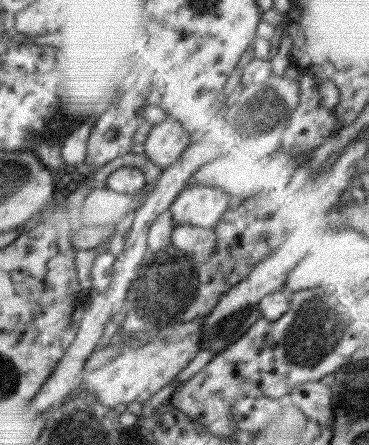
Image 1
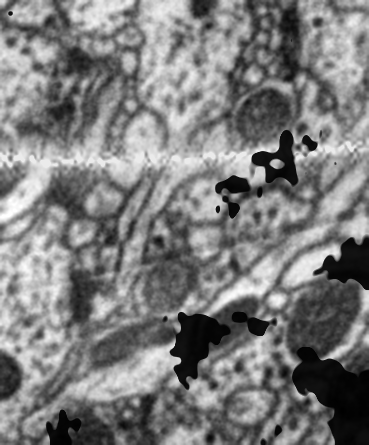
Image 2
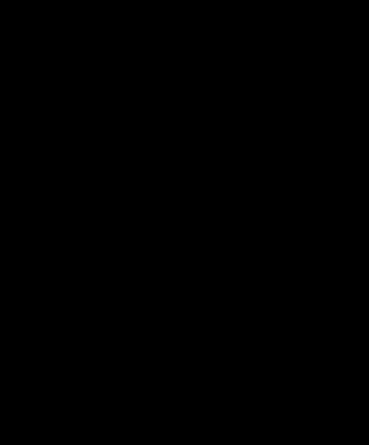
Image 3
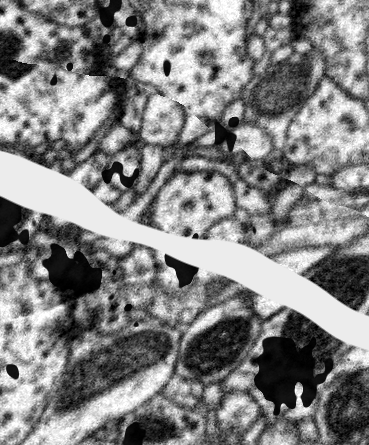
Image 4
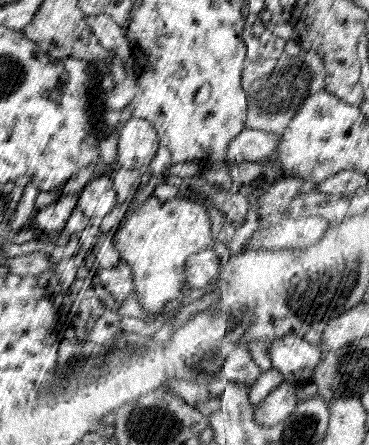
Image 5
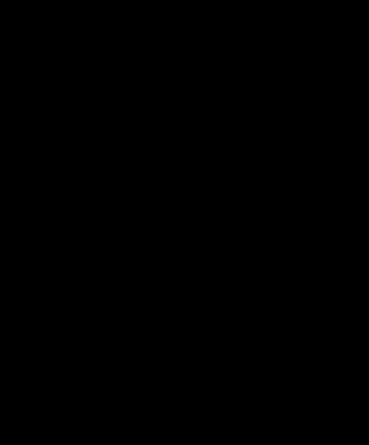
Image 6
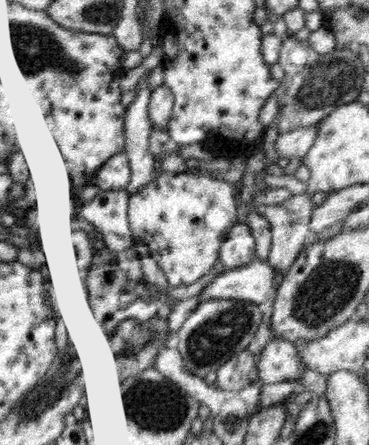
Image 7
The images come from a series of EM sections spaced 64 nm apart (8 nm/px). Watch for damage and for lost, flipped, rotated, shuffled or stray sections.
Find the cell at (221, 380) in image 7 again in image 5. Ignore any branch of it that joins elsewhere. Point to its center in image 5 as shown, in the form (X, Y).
(238, 367)

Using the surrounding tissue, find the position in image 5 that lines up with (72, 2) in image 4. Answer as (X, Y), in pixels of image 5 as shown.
(69, 36)

